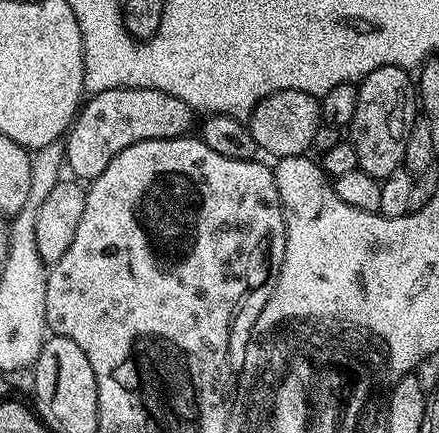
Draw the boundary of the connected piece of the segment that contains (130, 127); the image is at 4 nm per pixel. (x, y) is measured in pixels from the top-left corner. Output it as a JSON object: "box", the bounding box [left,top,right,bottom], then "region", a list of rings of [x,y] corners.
{"box":[63,89,194,183],"region":[[[108,89],[92,94],[82,104],[63,138],[65,165],[82,183],[93,181],[127,147],[151,139],[175,139],[190,132],[194,109],[183,99],[167,95],[158,89]]]}

